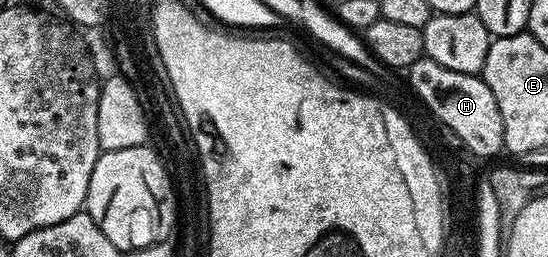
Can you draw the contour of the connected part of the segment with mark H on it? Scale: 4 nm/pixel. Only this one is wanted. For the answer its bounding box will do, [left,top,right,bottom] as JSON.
[407,58,504,156]

